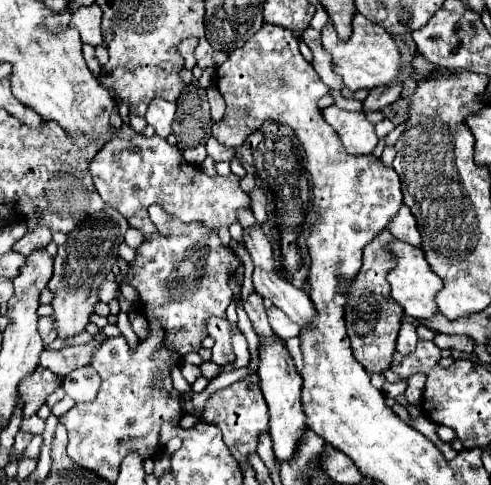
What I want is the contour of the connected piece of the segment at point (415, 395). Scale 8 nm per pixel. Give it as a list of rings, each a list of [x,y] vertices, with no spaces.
[[[414,374],[414,376],[408,380],[408,390],[404,392],[408,404],[416,404],[416,402],[422,400],[424,384],[426,384],[426,376],[424,376],[424,374]]]

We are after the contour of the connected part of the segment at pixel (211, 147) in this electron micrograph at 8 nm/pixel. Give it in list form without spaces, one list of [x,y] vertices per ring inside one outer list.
[[[210,138],[208,144],[206,144],[206,148],[208,148],[208,156],[214,158],[216,162],[220,162],[220,160],[232,160],[234,158],[234,150],[222,146],[216,138]]]

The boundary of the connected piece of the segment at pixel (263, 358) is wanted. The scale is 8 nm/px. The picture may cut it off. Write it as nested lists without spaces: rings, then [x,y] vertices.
[[[274,336],[272,344],[264,344],[260,340],[258,346],[258,378],[260,378],[260,388],[266,398],[266,404],[270,408],[270,436],[274,440],[274,454],[276,460],[290,460],[296,452],[298,440],[306,430],[306,416],[302,412],[302,402],[300,402],[300,390],[302,390],[302,376],[298,374],[294,360],[278,336]]]

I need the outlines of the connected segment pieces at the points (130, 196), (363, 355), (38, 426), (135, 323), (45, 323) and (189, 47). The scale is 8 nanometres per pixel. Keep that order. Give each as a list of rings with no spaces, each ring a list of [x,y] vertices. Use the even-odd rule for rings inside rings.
[[[122,124],[102,152],[94,156],[88,170],[102,200],[116,208],[130,226],[142,230],[144,236],[156,232],[152,220],[148,218],[148,206],[154,202],[182,222],[202,222],[214,232],[220,226],[238,222],[238,208],[250,208],[250,196],[240,190],[240,178],[236,174],[208,178],[198,166],[184,160],[180,146],[170,146],[160,136],[146,138],[134,132],[128,124]]]
[[[382,230],[364,248],[364,262],[358,276],[348,286],[348,304],[346,304],[346,328],[352,340],[354,358],[366,368],[366,372],[376,372],[376,374],[392,366],[396,336],[404,316],[404,310],[398,304],[390,304],[390,284],[386,282],[386,274],[396,262],[392,254],[384,248],[388,240],[392,240],[392,234],[388,234],[388,230]]]
[[[36,414],[34,416],[28,416],[28,418],[22,420],[20,430],[30,432],[30,434],[42,434],[44,432],[44,420],[40,420]]]
[[[128,314],[128,318],[130,318],[130,324],[132,324],[136,336],[140,340],[144,340],[148,336],[148,322],[146,322],[146,318],[142,314]]]
[[[42,316],[42,318],[40,318],[38,332],[40,332],[40,336],[42,336],[42,340],[44,340],[44,344],[46,344],[46,346],[48,346],[48,344],[52,344],[52,342],[56,340],[58,332],[56,332],[56,326],[54,326],[52,316]]]
[[[188,38],[188,40],[182,40],[178,44],[178,52],[184,58],[184,68],[194,68],[196,66],[196,60],[194,60],[196,44],[198,44],[198,38]]]

